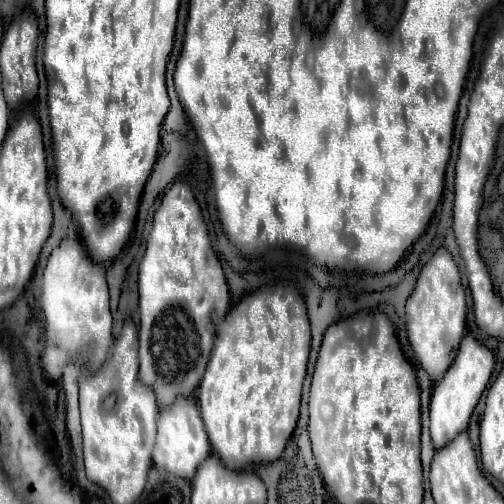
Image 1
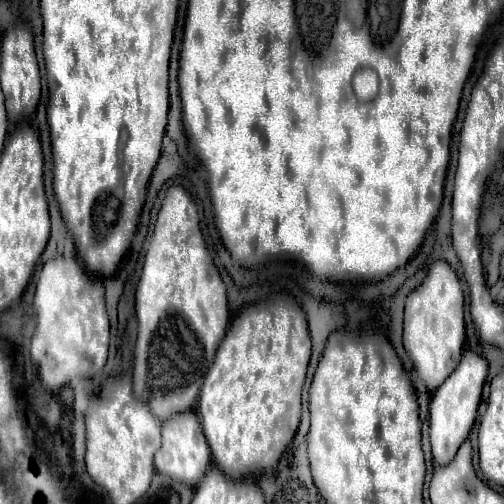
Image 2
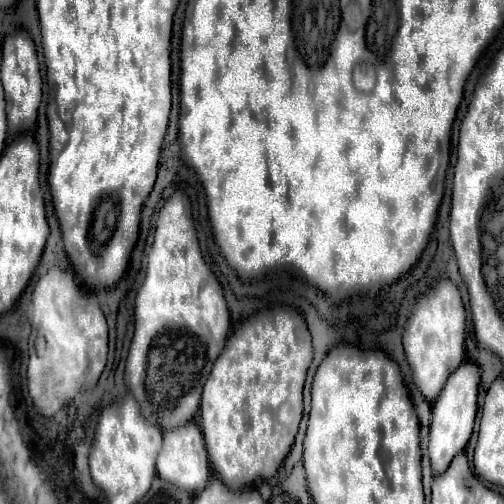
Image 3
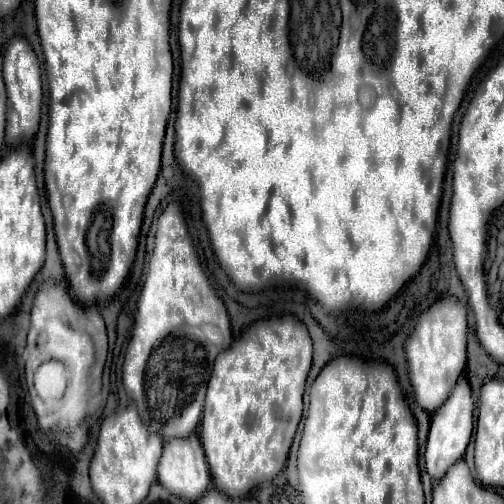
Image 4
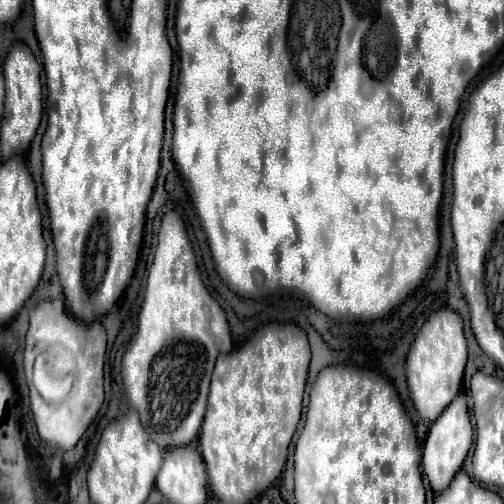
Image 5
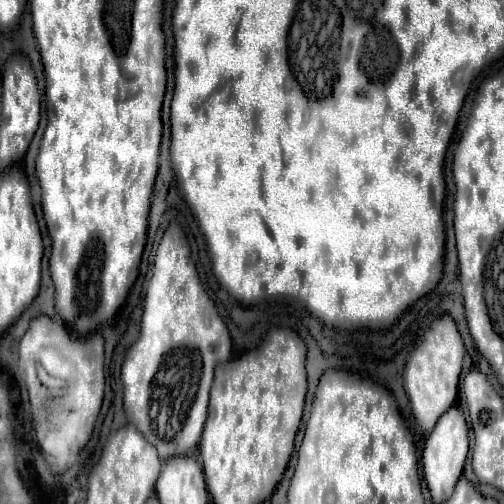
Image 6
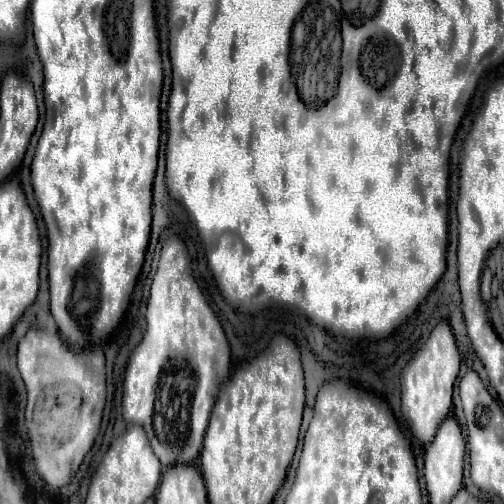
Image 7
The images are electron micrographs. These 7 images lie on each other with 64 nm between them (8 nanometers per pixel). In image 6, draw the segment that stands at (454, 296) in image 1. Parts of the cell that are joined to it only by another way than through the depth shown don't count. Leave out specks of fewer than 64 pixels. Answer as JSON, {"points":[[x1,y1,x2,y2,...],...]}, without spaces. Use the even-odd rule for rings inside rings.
{"points":[[438,316,424,332,420,344,412,350,412,356,404,368,404,390,412,404,412,414,424,432,430,432,436,420,456,402,458,382,464,362,464,342,452,316]]}

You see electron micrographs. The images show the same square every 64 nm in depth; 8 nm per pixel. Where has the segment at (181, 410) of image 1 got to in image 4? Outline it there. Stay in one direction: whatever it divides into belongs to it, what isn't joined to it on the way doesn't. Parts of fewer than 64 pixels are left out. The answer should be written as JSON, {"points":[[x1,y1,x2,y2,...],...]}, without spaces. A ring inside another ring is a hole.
{"points":[[198,434,188,436,188,440,168,440,164,444,158,462,158,480,168,492,186,502,196,502,208,490,212,476]]}

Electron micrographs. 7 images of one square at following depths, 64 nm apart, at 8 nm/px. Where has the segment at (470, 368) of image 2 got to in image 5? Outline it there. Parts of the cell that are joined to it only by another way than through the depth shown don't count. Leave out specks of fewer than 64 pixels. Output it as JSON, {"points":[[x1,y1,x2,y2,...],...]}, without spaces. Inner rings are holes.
{"points":[[460,390,456,394,456,400,452,400,452,404,448,404,448,408,430,424,428,438,424,444,422,466,432,484,434,494,448,488,454,474,462,468,462,462,470,450,470,444,472,444,472,424,470,424,470,414,468,414,468,398,466,398,466,392]]}

